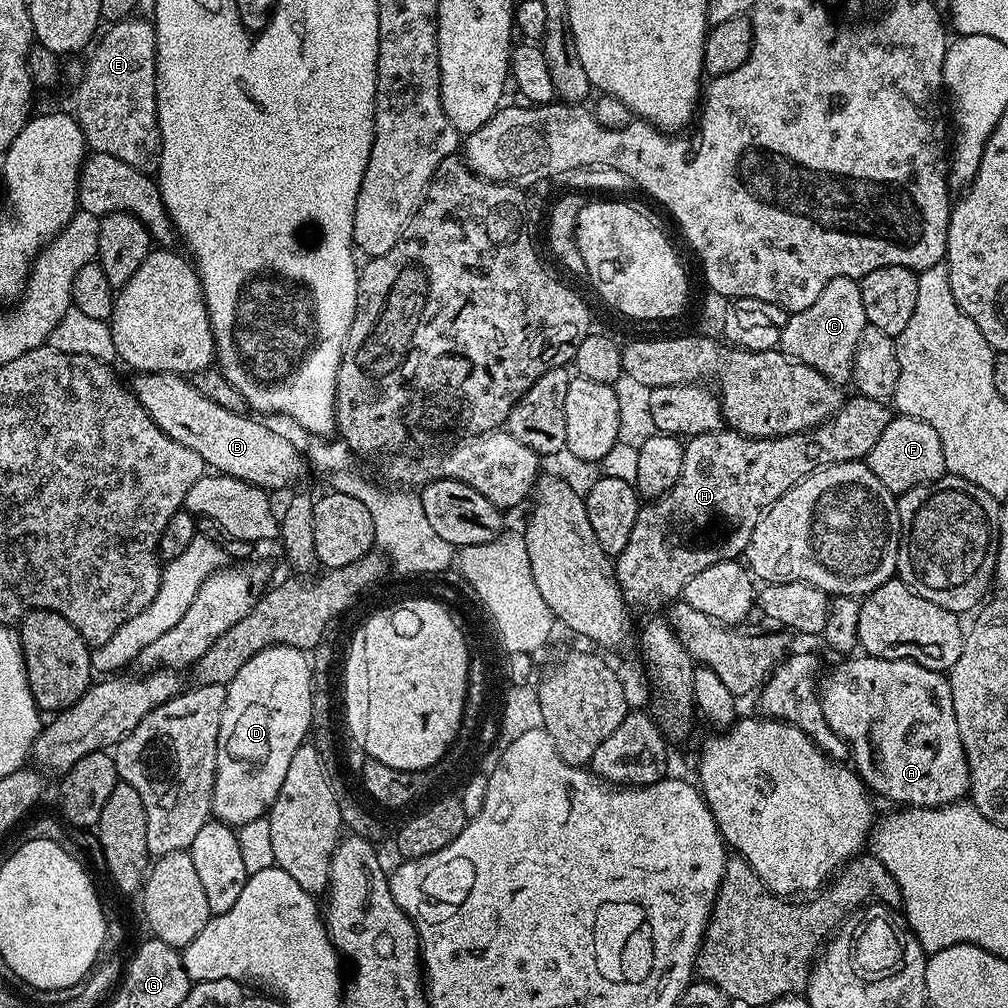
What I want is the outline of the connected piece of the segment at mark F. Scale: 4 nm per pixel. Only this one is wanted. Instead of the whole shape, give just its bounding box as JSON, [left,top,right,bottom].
[866,414,948,494]

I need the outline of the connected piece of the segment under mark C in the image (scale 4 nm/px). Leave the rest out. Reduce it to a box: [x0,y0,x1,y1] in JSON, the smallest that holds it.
[779,277,869,385]

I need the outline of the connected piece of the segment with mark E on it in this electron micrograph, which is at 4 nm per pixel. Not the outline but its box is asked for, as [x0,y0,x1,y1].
[74,19,160,174]

